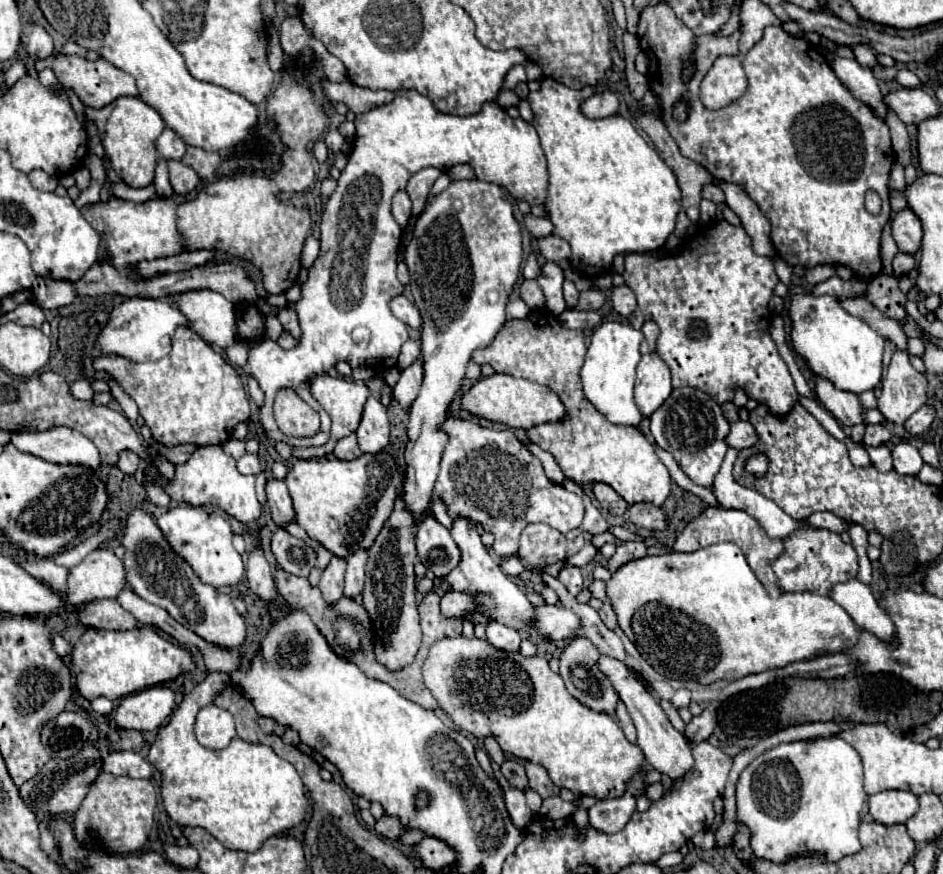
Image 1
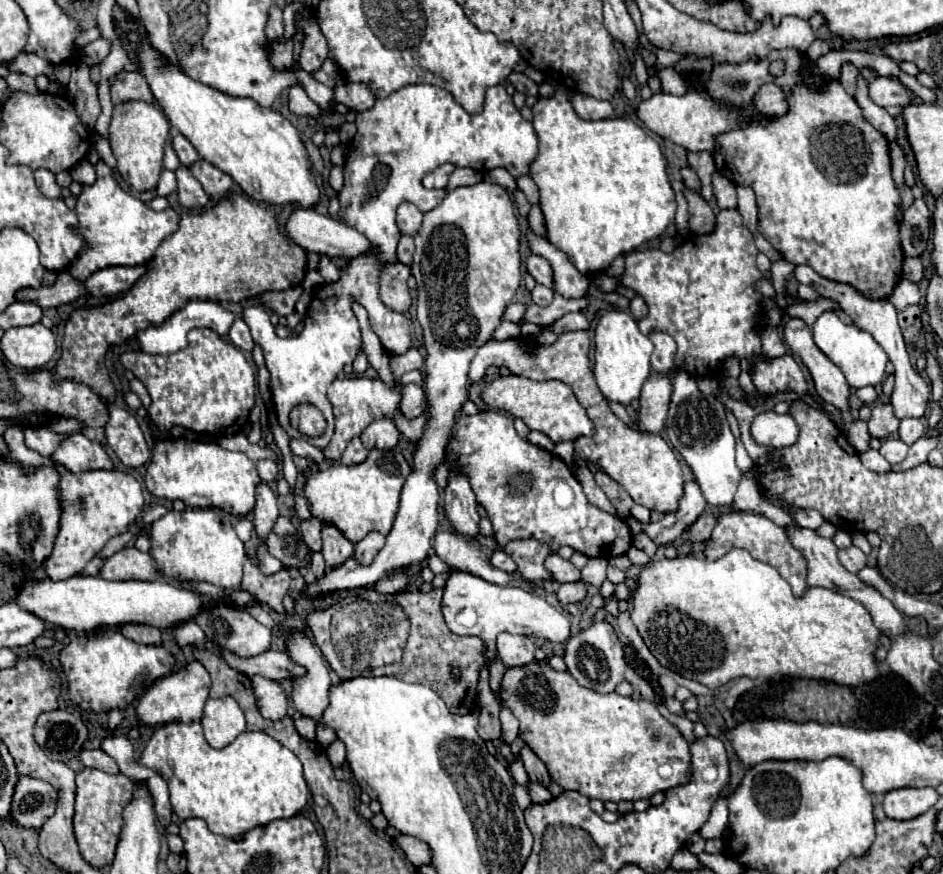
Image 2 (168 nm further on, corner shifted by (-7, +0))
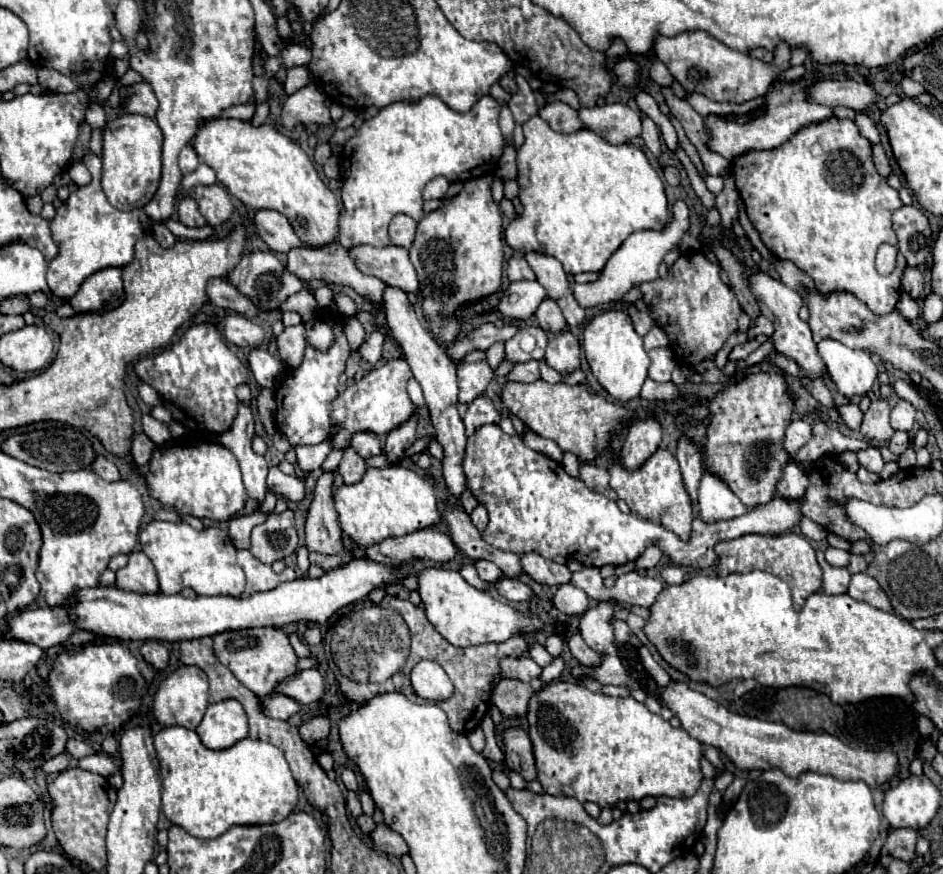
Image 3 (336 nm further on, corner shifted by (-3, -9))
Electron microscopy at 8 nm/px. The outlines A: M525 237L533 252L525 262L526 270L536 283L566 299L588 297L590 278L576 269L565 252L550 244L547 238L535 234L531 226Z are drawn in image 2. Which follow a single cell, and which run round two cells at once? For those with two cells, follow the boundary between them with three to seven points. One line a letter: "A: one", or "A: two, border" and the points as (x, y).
A: two, border (533, 253), (540, 255), (551, 267), (553, 288)

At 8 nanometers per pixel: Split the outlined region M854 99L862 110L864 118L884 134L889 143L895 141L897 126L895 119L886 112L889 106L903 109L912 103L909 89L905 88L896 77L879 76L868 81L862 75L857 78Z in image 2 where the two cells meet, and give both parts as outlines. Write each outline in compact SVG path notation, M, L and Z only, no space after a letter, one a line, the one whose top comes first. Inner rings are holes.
M862 75L857 78L854 99L858 102L864 118L868 119L868 122L871 122L872 126L876 127L876 130L884 134L889 143L895 141L897 131L897 126L894 123L895 119L882 106L878 106L872 101L870 95L868 95L868 80Z
M879 76L868 81L868 95L873 102L884 109L889 106L899 106L903 109L912 103L909 89L905 88L896 77Z

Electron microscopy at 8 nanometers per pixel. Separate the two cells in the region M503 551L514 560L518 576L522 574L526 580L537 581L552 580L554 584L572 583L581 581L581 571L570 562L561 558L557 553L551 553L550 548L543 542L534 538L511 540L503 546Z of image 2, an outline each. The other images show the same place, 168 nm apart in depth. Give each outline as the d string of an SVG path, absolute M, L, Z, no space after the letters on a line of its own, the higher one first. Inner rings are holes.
M534 538L511 540L503 546L503 551L514 560L518 576L522 574L526 580L537 581L552 580L544 562L551 550L539 540Z
M550 553L545 559L544 566L556 585L581 581L581 571L570 560L561 558L557 553Z

